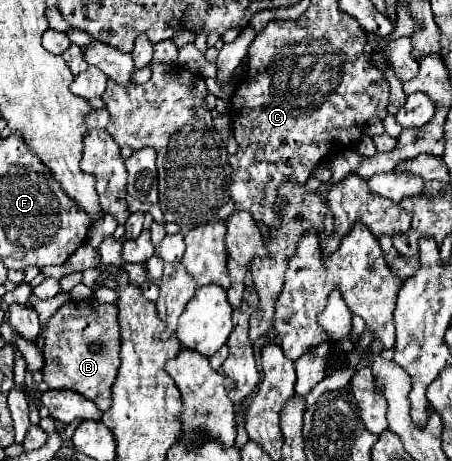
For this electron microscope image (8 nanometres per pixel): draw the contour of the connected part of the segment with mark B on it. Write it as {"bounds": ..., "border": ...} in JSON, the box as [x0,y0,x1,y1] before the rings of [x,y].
{"bounds":[43,298,121,412],"border":[[[95,298],[71,300],[47,322],[45,334],[45,366],[43,380],[49,388],[67,388],[95,402],[101,412],[111,408],[111,386],[119,370],[121,334],[117,322],[117,306],[101,304]]]}

